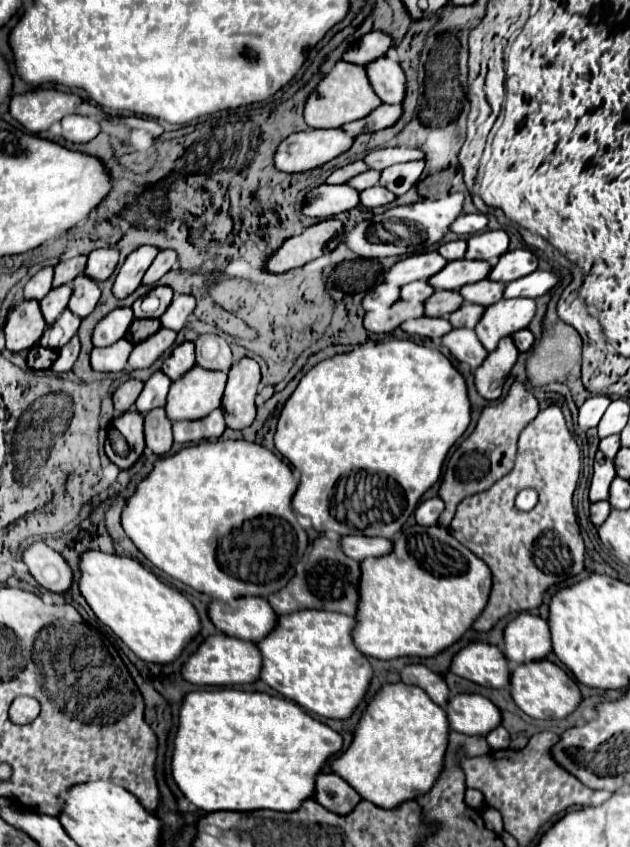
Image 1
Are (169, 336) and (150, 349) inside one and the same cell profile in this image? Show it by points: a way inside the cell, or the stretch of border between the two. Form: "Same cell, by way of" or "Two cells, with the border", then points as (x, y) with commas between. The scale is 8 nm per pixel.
Same cell, by way of (157, 349)

